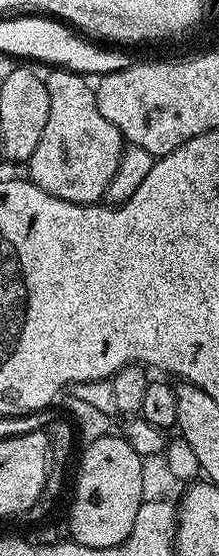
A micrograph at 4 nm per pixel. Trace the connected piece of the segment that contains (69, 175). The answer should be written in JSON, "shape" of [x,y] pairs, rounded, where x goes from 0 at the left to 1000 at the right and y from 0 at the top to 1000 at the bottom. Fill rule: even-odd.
{"shape":[[[242,122],[219,129],[228,133],[210,131],[201,142],[215,173],[233,173],[233,201],[215,209],[215,223],[196,228],[178,266],[160,266],[160,273],[132,282],[123,320],[183,342],[269,360],[306,360],[365,371],[420,371],[475,358],[489,331],[507,331],[507,317],[525,317],[525,302],[543,302],[562,250],[543,230],[525,230],[525,223],[507,223],[507,216],[489,216],[489,209],[452,201],[429,156],[388,149],[402,147],[393,135],[301,122]]]}

